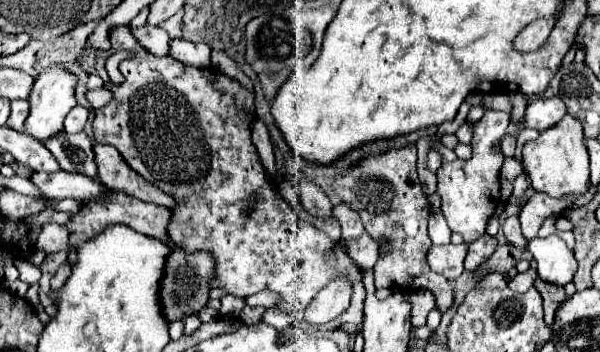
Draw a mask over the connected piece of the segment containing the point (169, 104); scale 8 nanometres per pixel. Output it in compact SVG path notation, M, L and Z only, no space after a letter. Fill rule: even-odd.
M128 27L110 29L110 43L110 51L94 51L92 47L84 47L78 57L82 69L100 75L104 79L104 89L112 91L110 103L96 111L92 119L94 139L96 143L114 145L124 157L124 161L138 175L178 199L178 205L172 211L172 221L168 225L170 239L176 247L182 247L188 253L196 249L206 249L214 255L218 265L218 277L214 279L212 289L222 287L230 295L244 299L262 289L270 289L282 297L278 307L286 313L296 315L296 319L302 321L304 309L316 297L320 287L324 287L334 275L346 275L354 285L352 303L346 313L328 323L328 329L340 329L344 323L362 323L366 289L362 285L360 267L346 255L342 241L334 243L328 239L326 233L298 219L298 215L266 179L258 151L250 139L252 123L256 119L254 93L244 89L236 79L230 79L216 69L196 69L176 61L170 55L156 57L148 53L134 39ZM120 49L132 53L132 57L128 59L130 69L126 69L126 81L122 85L112 85L106 75L104 63L108 55ZM256 193L260 193L258 201L254 201Z

